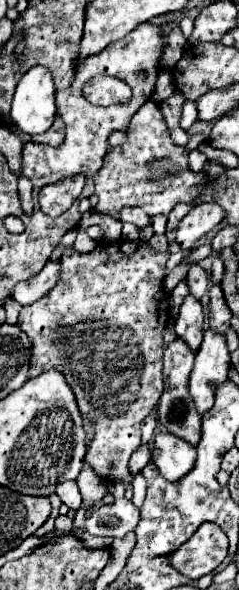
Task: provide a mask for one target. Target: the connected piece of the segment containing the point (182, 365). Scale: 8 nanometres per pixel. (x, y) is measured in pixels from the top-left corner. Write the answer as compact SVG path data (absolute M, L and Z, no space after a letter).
M176 339L174 343L168 345L166 353L164 353L164 393L160 397L158 403L158 421L174 435L182 437L184 441L196 445L200 441L200 421L202 415L196 411L194 401L188 393L188 379L190 379L190 371L194 367L194 355L190 353L188 345L182 343L182 339Z

